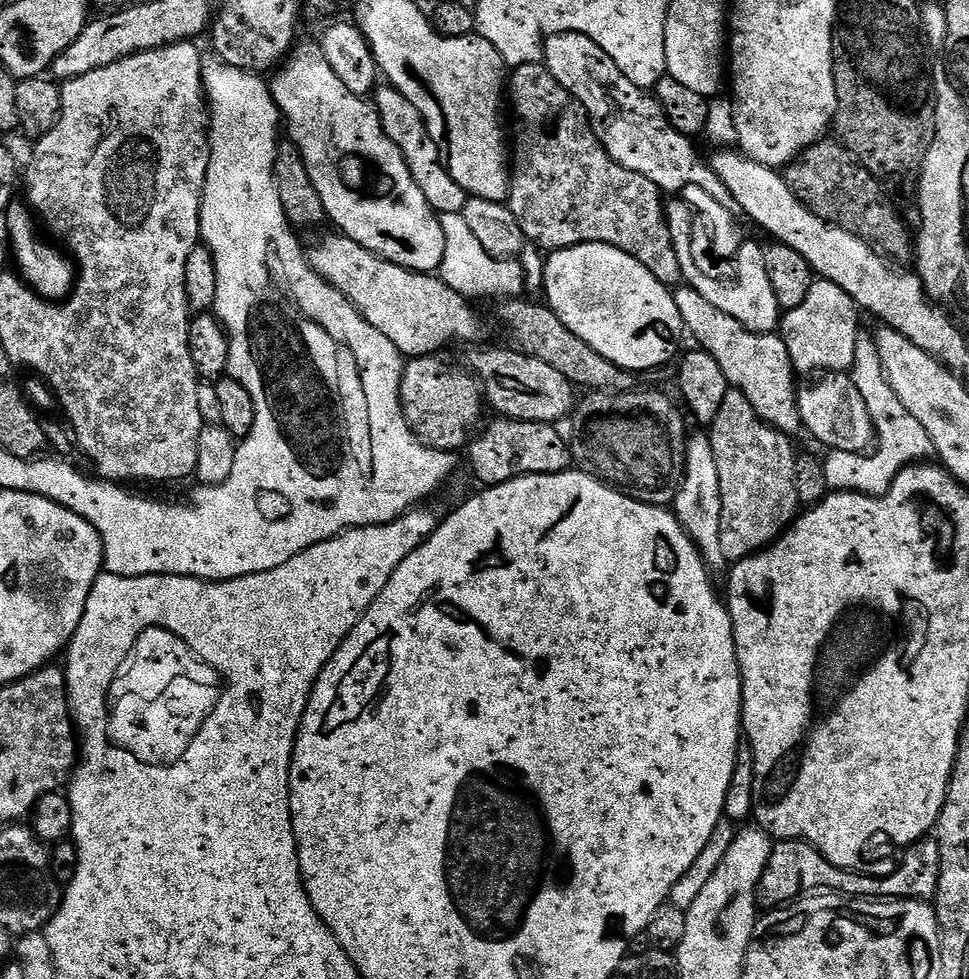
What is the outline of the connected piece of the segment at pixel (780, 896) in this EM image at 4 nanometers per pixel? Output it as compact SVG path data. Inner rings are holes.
M934 838L919 840L916 844L907 845L904 856L904 865L901 868L893 867L887 876L879 878L865 874L863 871L847 872L844 868L834 866L812 844L804 840L781 840L775 845L770 854L770 862L766 862L766 870L760 879L760 885L756 888L756 899L759 907L771 910L777 906L787 906L803 897L805 894L839 894L850 896L858 900L926 900L931 901L938 890L938 878L942 870L942 854L938 842Z

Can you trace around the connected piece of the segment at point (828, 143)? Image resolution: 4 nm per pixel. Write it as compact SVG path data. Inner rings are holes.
M828 139L817 140L788 165L783 178L789 190L818 218L864 240L881 256L893 262L909 259L914 252L913 233L908 233L899 210L884 193L883 183L839 139Z

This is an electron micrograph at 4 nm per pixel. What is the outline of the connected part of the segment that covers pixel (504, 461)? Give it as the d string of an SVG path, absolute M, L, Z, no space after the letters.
M496 418L493 424L485 423L480 431L473 435L467 445L468 460L472 463L472 472L481 480L481 485L491 486L505 484L516 476L541 476L542 474L558 474L567 472L573 467L572 449L569 441L559 432L556 424L543 424L542 422L530 422L529 420L509 420Z

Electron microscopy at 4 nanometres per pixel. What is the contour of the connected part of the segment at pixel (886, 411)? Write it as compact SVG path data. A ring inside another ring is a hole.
M862 330L858 334L850 375L854 386L858 386L858 394L862 394L862 399L866 401L866 410L870 410L880 449L871 454L829 451L824 460L824 480L832 492L860 492L863 496L884 496L902 469L927 461L933 455L930 434L926 434L922 422L918 422L918 418L914 418L914 414L910 414L910 410L906 410L906 406L898 402L898 394L894 394L884 376L875 339L867 331Z

